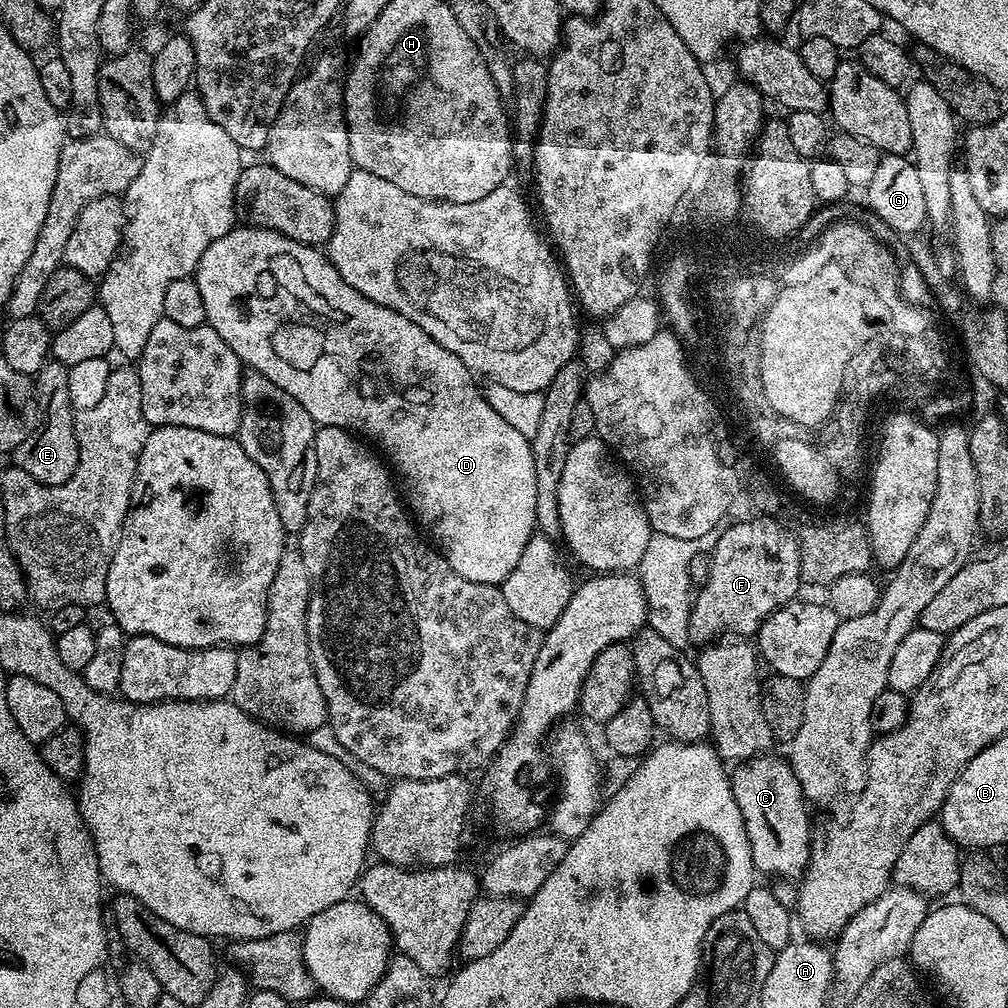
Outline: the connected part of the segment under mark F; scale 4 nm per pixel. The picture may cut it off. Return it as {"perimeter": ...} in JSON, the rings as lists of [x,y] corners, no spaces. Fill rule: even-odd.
{"perimeter":[[[771,516],[755,518],[740,520],[717,535],[710,553],[708,581],[695,593],[688,619],[688,639],[693,645],[707,646],[729,634],[755,637],[768,616],[797,599],[796,591],[802,588],[797,533]]]}

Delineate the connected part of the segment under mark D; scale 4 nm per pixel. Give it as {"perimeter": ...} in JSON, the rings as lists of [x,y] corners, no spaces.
{"perimeter":[[[233,226],[222,238],[210,242],[194,273],[198,290],[202,290],[202,302],[206,302],[208,327],[222,334],[222,342],[226,342],[226,346],[230,346],[230,350],[238,354],[245,369],[270,378],[274,386],[286,390],[286,394],[290,394],[290,398],[294,398],[294,402],[298,402],[298,406],[302,406],[302,410],[306,410],[306,414],[310,414],[310,418],[319,427],[344,428],[375,445],[390,465],[411,515],[418,518],[419,527],[431,537],[440,555],[446,558],[446,562],[450,562],[454,570],[458,570],[458,574],[462,574],[462,578],[470,578],[470,582],[483,584],[503,584],[510,570],[518,566],[518,558],[522,558],[522,550],[526,550],[526,542],[534,535],[536,528],[534,458],[529,437],[518,434],[518,430],[514,430],[514,426],[510,426],[510,422],[506,422],[506,418],[502,418],[502,414],[498,414],[498,410],[494,410],[494,406],[486,402],[477,377],[464,365],[462,358],[458,358],[458,354],[450,354],[450,350],[430,338],[430,334],[426,334],[426,330],[422,330],[418,322],[410,322],[410,318],[386,306],[378,306],[378,302],[370,302],[370,298],[358,294],[354,286],[341,278],[336,267],[319,247],[294,242],[294,238],[286,238],[286,234],[272,228],[240,227]]]}

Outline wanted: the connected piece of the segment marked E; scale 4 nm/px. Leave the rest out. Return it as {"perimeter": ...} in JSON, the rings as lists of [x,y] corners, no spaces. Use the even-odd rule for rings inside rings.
{"perimeter":[[[49,359],[48,363],[42,366],[42,370],[36,373],[34,377],[36,397],[38,398],[38,406],[42,409],[40,421],[36,429],[30,434],[30,438],[23,440],[22,446],[18,446],[10,453],[11,463],[15,467],[26,470],[26,474],[30,474],[30,478],[43,484],[65,484],[76,472],[76,467],[80,461],[80,447],[74,430],[76,417],[70,402],[70,389],[67,388],[67,384],[70,382],[68,370],[69,365],[59,364],[57,360]]]}

